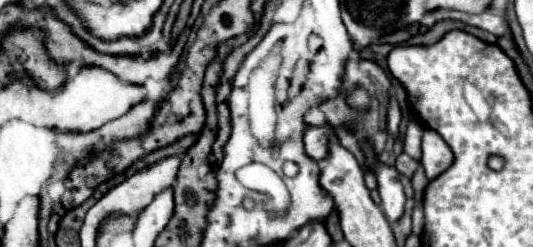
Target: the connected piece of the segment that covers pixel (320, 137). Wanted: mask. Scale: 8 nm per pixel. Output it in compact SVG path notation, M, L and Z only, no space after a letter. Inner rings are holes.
M330 124L324 126L310 126L304 134L304 148L306 154L314 160L322 160L328 150L326 150L326 142L330 142L334 130L330 130Z

